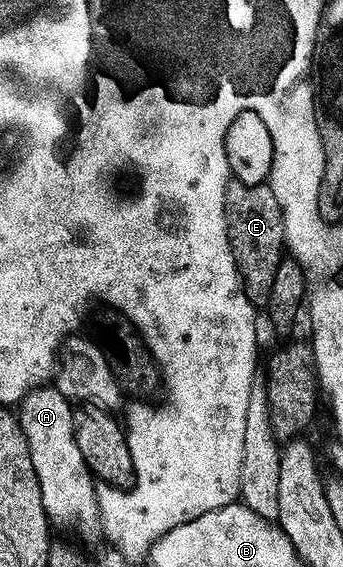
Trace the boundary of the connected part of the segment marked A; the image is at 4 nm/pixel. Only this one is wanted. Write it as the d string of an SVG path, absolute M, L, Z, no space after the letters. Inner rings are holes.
M54 385L31 388L17 407L19 424L25 433L33 469L41 485L42 504L52 524L75 529L91 541L101 535L100 518L96 503L95 481L73 437L72 402Z

